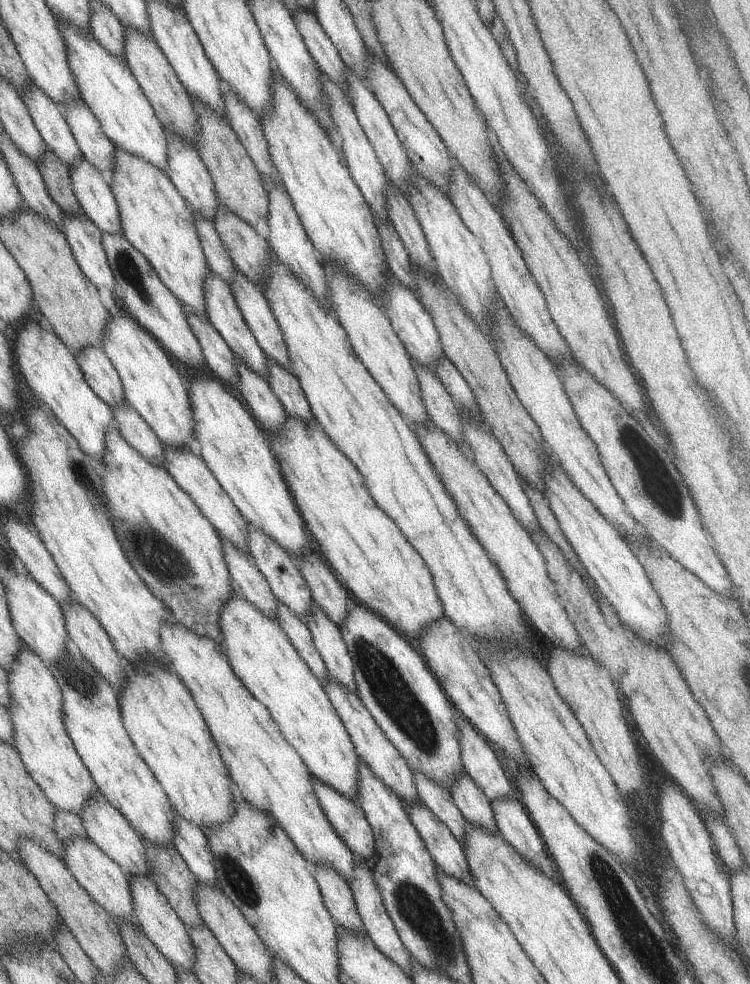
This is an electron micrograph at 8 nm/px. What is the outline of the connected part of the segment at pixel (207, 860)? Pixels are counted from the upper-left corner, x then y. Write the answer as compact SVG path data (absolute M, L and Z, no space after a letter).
M176 812L175 814L172 844L176 847L186 866L197 878L198 882L218 889L218 878L204 830Z

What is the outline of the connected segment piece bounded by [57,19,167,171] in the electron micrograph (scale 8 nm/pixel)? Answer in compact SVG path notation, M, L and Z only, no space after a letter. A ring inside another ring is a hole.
M57 20L67 50L67 63L75 76L79 96L100 123L113 145L143 158L163 171L167 166L167 138L160 119L142 92L125 59L110 54L91 33Z

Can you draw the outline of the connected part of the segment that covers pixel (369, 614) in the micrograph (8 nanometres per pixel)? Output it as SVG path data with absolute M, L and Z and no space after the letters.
M351 599L347 602L347 613L339 624L339 629L354 663L357 695L364 706L370 711L386 738L408 762L412 772L427 774L433 781L449 790L451 784L464 773L457 739L459 735L455 726L455 710L433 672L424 664L419 649L381 616Z

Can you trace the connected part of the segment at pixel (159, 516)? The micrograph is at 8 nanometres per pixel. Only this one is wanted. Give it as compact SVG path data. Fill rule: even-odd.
M110 429L105 436L105 451L98 472L106 498L106 510L112 514L116 538L120 538L120 546L124 546L124 554L134 570L140 574L152 594L165 604L176 623L222 644L219 616L233 588L217 530L165 468L151 463L140 451L130 446L116 429Z

